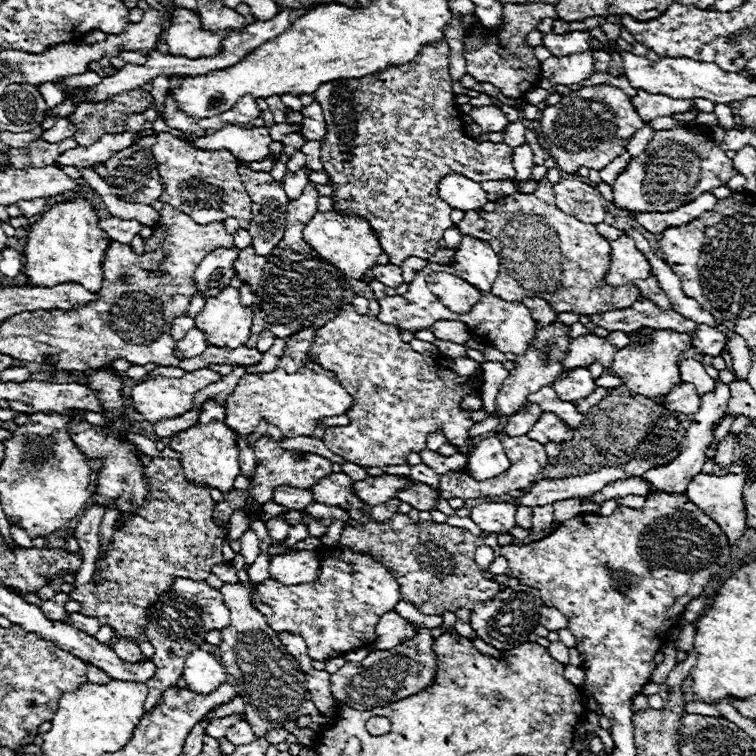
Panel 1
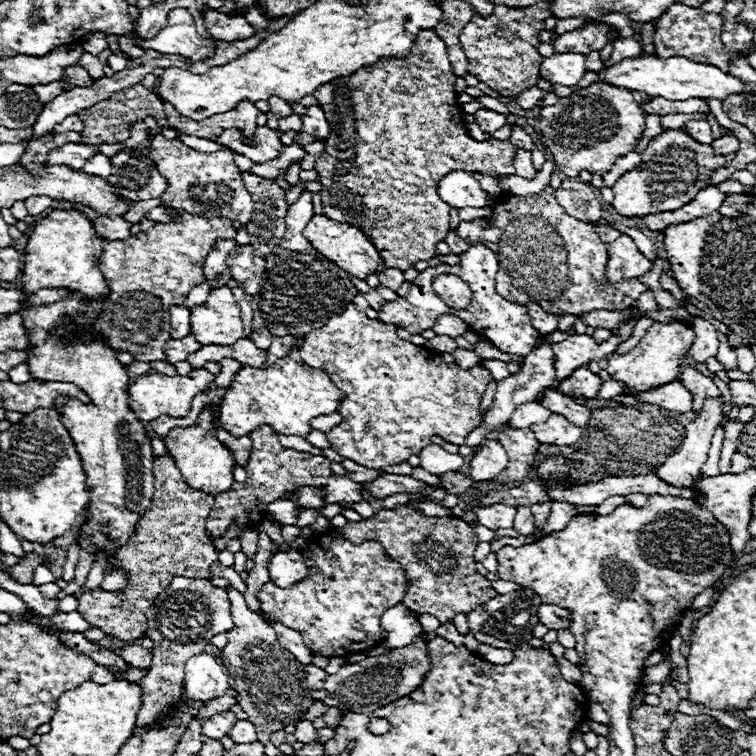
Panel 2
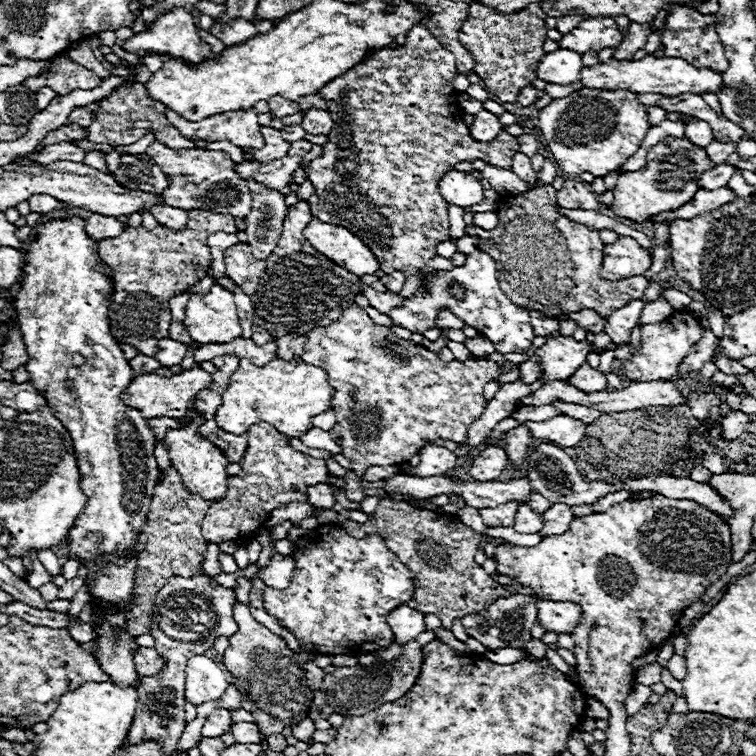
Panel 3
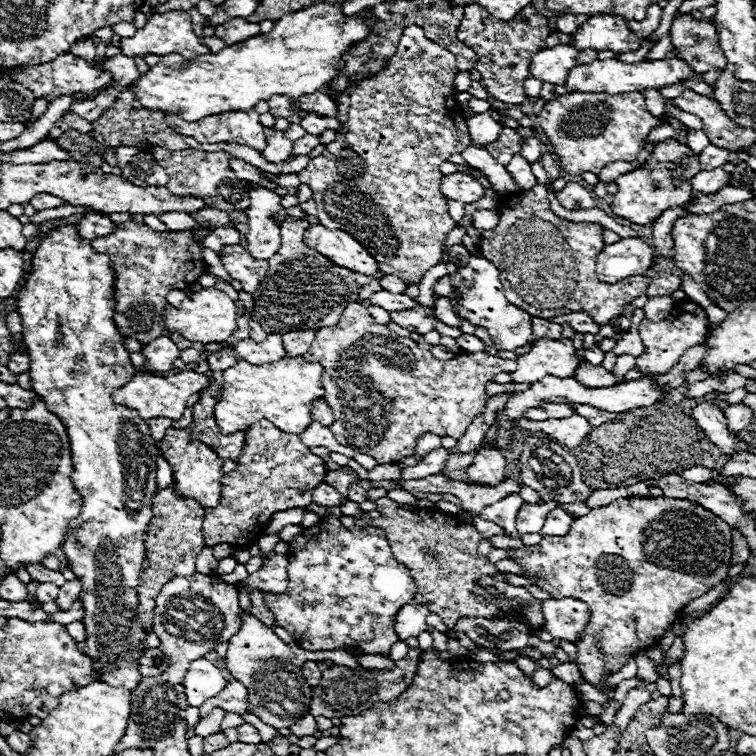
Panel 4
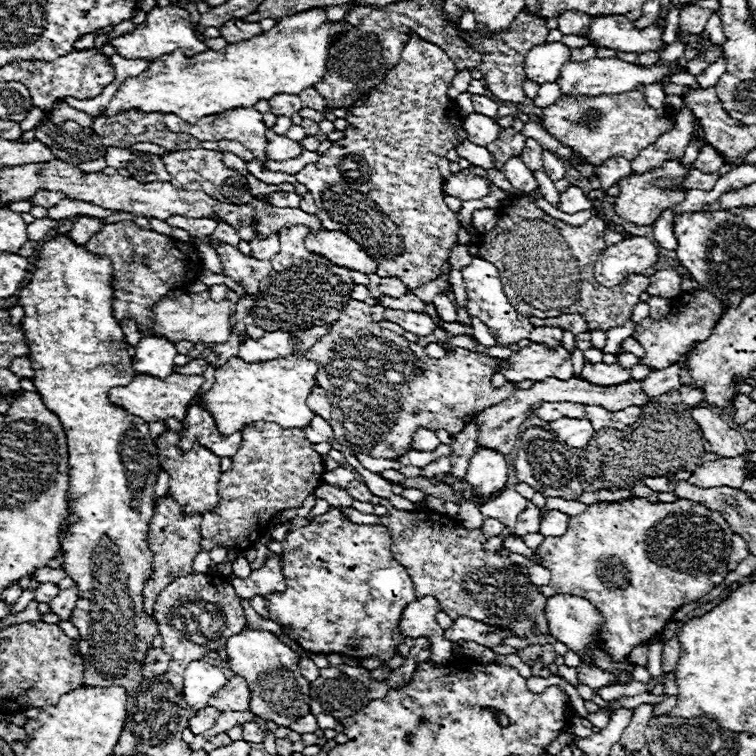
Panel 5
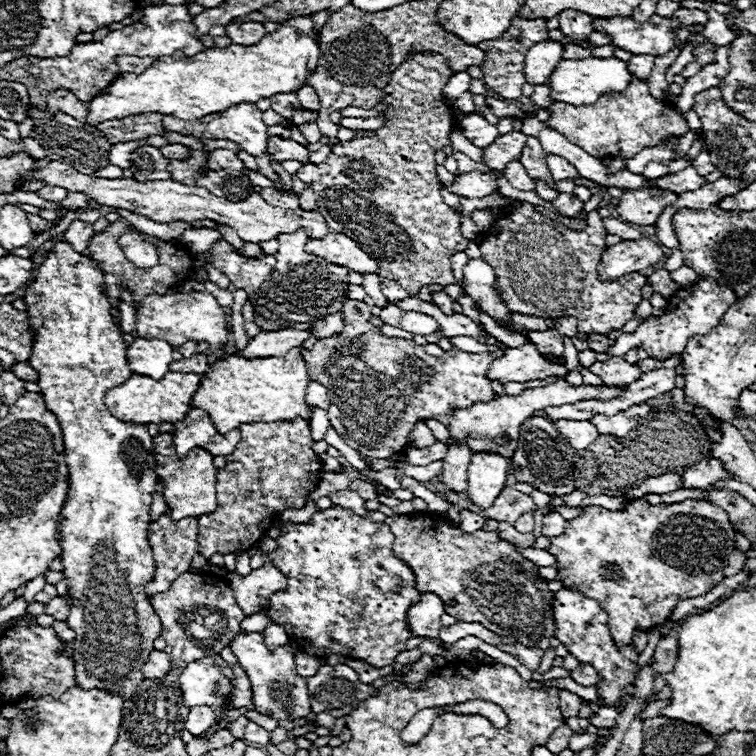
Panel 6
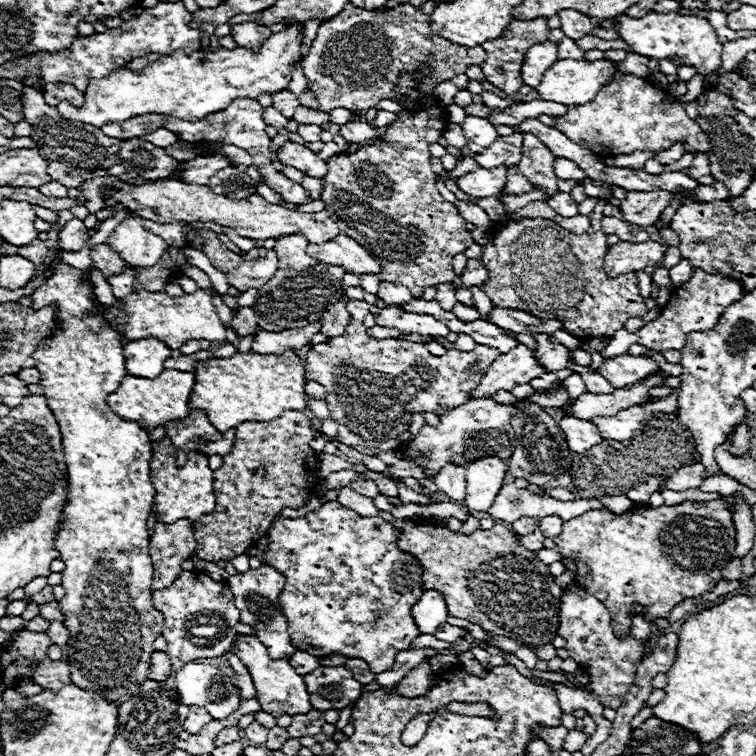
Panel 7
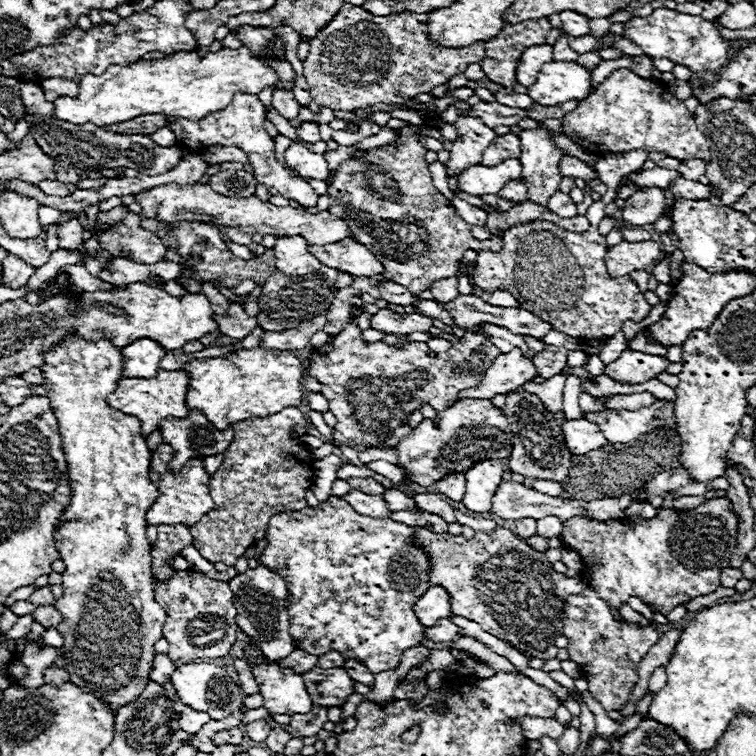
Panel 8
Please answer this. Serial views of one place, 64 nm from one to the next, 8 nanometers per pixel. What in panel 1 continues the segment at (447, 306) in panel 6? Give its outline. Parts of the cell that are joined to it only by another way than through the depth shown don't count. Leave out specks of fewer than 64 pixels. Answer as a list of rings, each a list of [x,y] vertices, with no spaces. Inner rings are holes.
[[[438,320],[436,324],[432,324],[430,332],[440,340],[452,340],[456,344],[464,344],[470,338],[466,324],[460,320]]]

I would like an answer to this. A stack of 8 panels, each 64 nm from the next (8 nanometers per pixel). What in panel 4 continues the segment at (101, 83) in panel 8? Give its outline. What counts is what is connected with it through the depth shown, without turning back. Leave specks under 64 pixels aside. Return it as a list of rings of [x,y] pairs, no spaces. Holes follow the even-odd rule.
[[[312,4],[276,20],[268,34],[258,34],[226,46],[216,54],[208,52],[196,60],[184,60],[180,54],[166,54],[148,74],[140,76],[130,86],[144,108],[172,112],[186,122],[230,110],[246,112],[254,108],[258,100],[268,100],[268,96],[276,92],[300,98],[302,94],[320,90],[332,80],[336,68],[342,66],[340,54],[344,48],[354,44],[354,40],[364,40],[368,34],[364,16],[364,12],[342,16],[340,4]]]

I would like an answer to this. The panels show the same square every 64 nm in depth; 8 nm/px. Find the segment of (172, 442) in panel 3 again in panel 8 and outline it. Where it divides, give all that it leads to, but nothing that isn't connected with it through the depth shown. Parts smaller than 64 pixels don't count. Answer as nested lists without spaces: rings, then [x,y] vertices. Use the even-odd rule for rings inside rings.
[[[160,444],[158,450],[152,454],[150,480],[156,484],[160,496],[152,504],[152,508],[148,510],[146,524],[152,524],[152,526],[160,526],[160,524],[192,526],[204,516],[204,512],[210,512],[214,508],[214,502],[212,502],[212,496],[210,496],[210,490],[208,490],[210,474],[206,474],[206,470],[202,466],[202,460],[198,460],[198,458],[188,460],[186,466],[180,472],[172,474],[172,472],[168,472],[170,458],[172,458],[172,448],[168,448],[168,444]]]

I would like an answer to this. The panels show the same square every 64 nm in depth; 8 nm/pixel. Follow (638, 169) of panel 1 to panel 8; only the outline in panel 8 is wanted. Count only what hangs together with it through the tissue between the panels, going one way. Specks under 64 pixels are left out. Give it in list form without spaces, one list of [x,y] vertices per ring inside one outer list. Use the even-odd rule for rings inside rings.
[[[640,190],[626,200],[622,208],[622,220],[628,226],[654,224],[664,212],[664,192],[662,190]]]

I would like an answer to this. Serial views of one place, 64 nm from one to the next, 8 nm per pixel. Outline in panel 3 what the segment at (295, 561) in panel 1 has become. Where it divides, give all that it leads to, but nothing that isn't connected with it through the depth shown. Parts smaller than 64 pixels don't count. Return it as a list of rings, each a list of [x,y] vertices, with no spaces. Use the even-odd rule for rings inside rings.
[[[274,554],[264,570],[260,570],[256,576],[270,588],[276,590],[286,590],[294,574],[294,558],[292,556],[282,556]]]

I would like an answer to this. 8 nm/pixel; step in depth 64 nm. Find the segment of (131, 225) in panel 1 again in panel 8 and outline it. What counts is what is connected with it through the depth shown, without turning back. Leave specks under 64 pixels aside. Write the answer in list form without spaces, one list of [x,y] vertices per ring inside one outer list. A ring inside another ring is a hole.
[[[70,220],[70,222],[64,222],[58,226],[58,242],[60,242],[60,248],[66,248],[66,250],[76,250],[80,248],[80,244],[84,242],[82,240],[82,232],[84,228],[80,226],[78,220]]]

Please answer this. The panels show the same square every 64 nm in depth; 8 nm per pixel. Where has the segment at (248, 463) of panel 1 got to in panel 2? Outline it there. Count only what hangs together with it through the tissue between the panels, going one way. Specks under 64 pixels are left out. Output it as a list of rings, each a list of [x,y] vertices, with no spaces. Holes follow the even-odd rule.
[[[212,422],[212,426],[216,426],[216,436],[218,436],[218,440],[234,454],[234,460],[240,464],[240,466],[244,466],[246,464],[246,460],[248,460],[248,456],[250,456],[250,438],[248,436],[240,436],[240,438],[236,438],[236,436],[232,436],[232,434],[228,434],[226,430],[222,430],[220,426],[218,426],[218,422]]]

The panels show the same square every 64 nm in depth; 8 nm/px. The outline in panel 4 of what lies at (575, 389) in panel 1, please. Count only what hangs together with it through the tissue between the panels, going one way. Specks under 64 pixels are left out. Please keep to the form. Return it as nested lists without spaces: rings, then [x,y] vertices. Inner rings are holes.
[[[580,364],[580,368],[576,370],[576,380],[580,380],[580,384],[588,386],[588,388],[604,388],[604,386],[612,386],[618,384],[618,378],[614,376],[614,372],[602,368],[602,366],[594,366],[594,364]]]

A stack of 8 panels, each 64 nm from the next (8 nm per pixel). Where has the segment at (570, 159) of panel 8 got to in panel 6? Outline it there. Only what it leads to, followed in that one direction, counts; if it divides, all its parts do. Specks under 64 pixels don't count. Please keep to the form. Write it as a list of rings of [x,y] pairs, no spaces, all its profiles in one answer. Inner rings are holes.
[[[548,154],[548,166],[552,168],[552,176],[554,180],[574,180],[578,178],[578,170],[568,162],[564,160],[562,156],[554,156],[554,154]]]

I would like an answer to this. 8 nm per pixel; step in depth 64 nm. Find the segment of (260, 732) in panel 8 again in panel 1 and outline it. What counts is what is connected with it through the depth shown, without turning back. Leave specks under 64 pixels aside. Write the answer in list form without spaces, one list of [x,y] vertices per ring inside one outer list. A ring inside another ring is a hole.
[[[240,720],[236,726],[228,728],[228,736],[226,736],[234,746],[240,746],[240,744],[250,744],[252,740],[256,740],[254,732],[252,732],[252,726],[246,722],[246,720]]]

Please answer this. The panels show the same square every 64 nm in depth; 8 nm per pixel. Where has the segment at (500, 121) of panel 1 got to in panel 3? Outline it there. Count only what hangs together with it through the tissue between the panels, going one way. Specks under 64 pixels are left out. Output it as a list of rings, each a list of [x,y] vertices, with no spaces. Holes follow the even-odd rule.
[[[480,110],[474,116],[474,122],[470,124],[470,134],[474,136],[474,140],[480,140],[480,142],[494,140],[500,130],[502,130],[502,124],[500,124],[498,116],[494,116],[488,110]]]

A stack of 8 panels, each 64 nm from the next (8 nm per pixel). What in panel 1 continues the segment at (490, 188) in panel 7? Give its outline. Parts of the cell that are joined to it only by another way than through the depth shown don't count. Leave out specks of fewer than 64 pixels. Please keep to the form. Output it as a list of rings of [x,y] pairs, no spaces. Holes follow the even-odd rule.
[[[456,172],[440,180],[440,198],[452,208],[458,208],[462,212],[480,210],[488,202],[488,194],[480,188],[478,182],[460,176]]]

